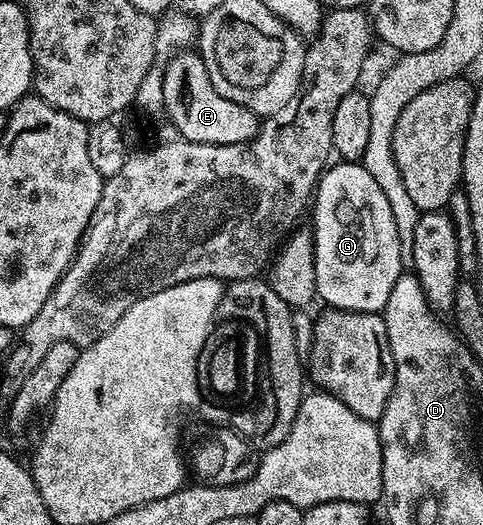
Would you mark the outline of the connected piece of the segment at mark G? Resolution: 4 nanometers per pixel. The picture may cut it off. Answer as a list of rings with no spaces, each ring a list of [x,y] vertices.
[[[335,162],[324,171],[319,178],[319,183],[315,185],[313,193],[313,208],[315,213],[311,216],[310,227],[313,229],[315,239],[315,266],[316,266],[316,286],[315,290],[318,299],[324,300],[328,309],[340,308],[346,312],[377,312],[382,313],[385,302],[389,302],[389,293],[393,290],[393,282],[402,276],[405,269],[401,266],[401,242],[397,242],[397,225],[393,223],[393,210],[389,210],[389,202],[385,199],[381,186],[377,186],[377,181],[365,170],[359,162]]]

